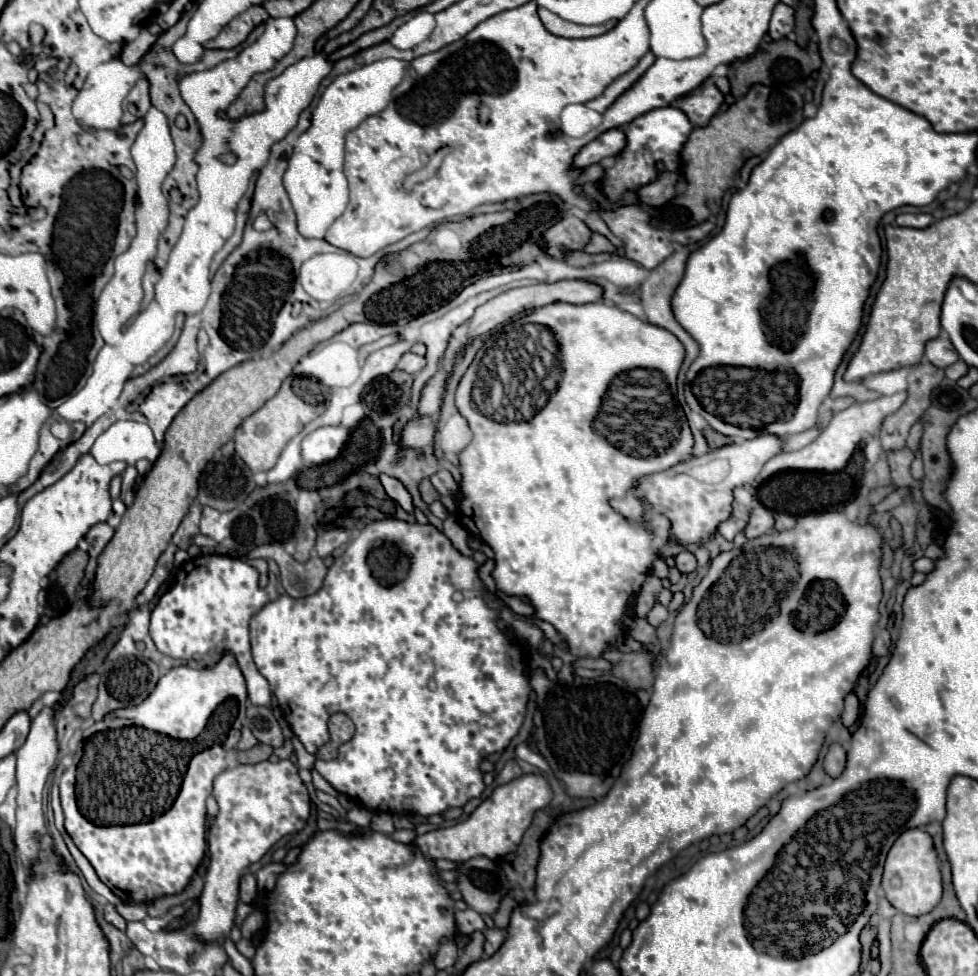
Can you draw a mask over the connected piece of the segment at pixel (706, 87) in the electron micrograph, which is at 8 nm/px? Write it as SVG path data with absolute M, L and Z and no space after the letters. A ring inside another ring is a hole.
M707 82L701 86L701 90L685 96L679 108L687 114L693 126L705 126L711 120L711 116L721 108L721 104L723 104L723 94L713 82Z

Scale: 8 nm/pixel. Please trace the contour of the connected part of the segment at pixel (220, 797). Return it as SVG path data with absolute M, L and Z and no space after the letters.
M265 760L259 764L239 764L235 768L223 770L213 782L213 796L219 804L219 814L215 816L215 822L211 824L209 836L207 836L211 856L209 856L209 868L205 874L205 886L201 892L201 912L199 912L197 926L193 930L193 934L199 940L207 940L207 942L229 936L229 930L233 928L235 908L239 902L239 880L243 872L251 864L259 862L277 840L281 840L287 834L299 832L309 818L307 788L297 774L297 766L293 766L289 760L279 760L277 764Z

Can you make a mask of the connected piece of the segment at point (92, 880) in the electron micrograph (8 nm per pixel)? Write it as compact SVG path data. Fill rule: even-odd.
M81 870L81 874L83 874L83 878L87 880L87 884L89 884L97 894L105 896L111 904L119 904L119 898L111 892L111 888L109 888L109 886L105 886L105 884L99 880L99 876L97 876L97 872L95 872L95 870Z

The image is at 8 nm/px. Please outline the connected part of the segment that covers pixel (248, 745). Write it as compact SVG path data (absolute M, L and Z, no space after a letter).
M245 726L243 728L243 736L241 736L241 740L239 740L239 744L237 744L237 748L235 750L239 750L239 752L243 752L243 750L251 750L253 746L257 746L259 742L255 740L255 736L251 734L251 730Z

